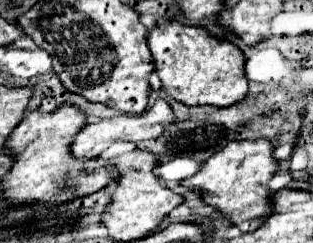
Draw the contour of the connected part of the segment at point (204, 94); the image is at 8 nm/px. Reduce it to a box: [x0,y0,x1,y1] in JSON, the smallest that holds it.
[149,21,247,107]

